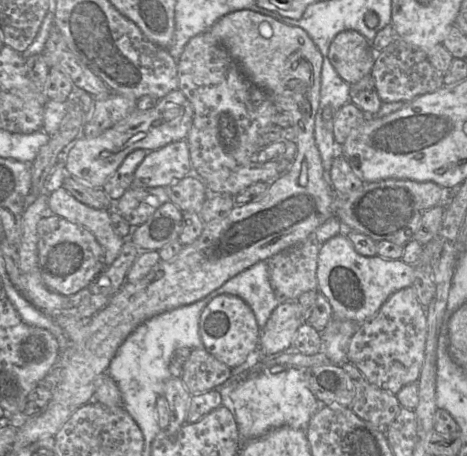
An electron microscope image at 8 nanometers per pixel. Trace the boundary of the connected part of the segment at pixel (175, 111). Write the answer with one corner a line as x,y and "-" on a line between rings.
179,89
173,90
159,99
155,107
144,111
135,109
95,138
79,136
63,155
66,174
93,188
102,188
129,153
137,149
150,152
186,139
192,120
191,103

